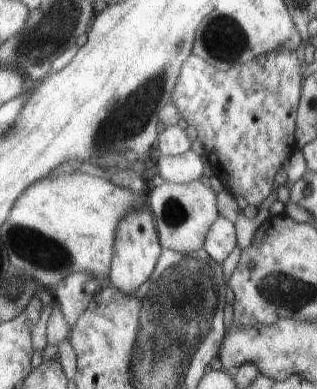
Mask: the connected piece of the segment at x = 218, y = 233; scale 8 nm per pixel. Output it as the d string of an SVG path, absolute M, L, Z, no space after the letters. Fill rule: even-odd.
M222 215L214 224L207 240L208 252L222 264L238 248L238 226L233 220Z

